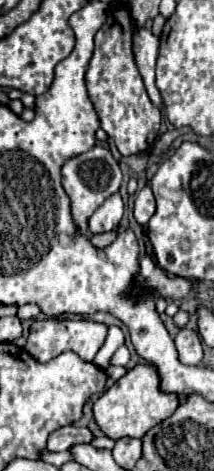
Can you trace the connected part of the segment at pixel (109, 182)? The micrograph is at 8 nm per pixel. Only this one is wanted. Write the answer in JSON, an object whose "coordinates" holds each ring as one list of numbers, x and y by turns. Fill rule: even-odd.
{"coordinates":[[96,145,94,149,72,157,62,167,62,185,72,201,72,217,78,225,80,233,88,233,88,219,90,215,112,195,118,191,122,183,122,173,118,167,118,161,112,157,112,153,104,145]]}

